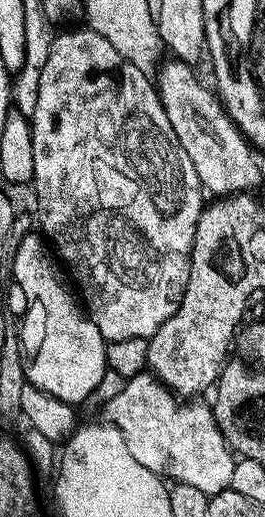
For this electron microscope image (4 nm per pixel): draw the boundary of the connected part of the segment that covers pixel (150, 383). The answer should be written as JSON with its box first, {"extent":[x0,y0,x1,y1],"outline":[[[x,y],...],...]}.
{"extent":[105,373,237,497],"outline":[[[150,373],[134,375],[126,380],[121,393],[105,404],[106,422],[119,431],[122,446],[127,448],[127,454],[133,457],[133,461],[145,465],[145,469],[172,484],[193,485],[193,489],[201,489],[201,493],[210,497],[230,488],[237,456],[215,424],[214,410],[208,404],[206,407],[203,403],[195,402],[199,401],[180,401]]]}

